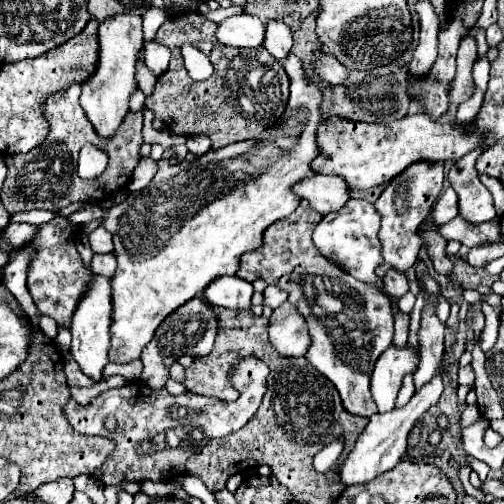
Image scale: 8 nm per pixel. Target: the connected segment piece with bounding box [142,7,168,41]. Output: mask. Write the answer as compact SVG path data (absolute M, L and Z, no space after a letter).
M156 7L148 9L148 11L142 15L142 19L144 19L144 41L150 41L150 39L156 35L156 31L160 29L160 25L162 25L162 21L164 21L166 17L168 17L168 15L166 15L162 9L156 9Z

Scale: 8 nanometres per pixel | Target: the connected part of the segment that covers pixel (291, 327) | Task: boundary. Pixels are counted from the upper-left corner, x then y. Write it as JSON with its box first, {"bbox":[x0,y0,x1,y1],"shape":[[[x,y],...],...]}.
{"bbox":[270,301,310,357],"shape":[[[288,301],[276,307],[270,317],[270,343],[284,357],[302,357],[308,353],[310,339],[304,317],[300,317],[296,307]]]}

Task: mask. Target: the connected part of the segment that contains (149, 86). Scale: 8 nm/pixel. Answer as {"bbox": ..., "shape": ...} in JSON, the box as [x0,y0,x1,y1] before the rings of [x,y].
{"bbox":[136,51,157,96],"shape":[[[144,51],[140,53],[138,63],[136,65],[136,79],[138,86],[146,96],[152,94],[157,77],[144,64]]]}

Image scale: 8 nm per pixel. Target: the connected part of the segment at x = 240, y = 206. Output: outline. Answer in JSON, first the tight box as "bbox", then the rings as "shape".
{"bbox":[68,55,324,363],"shape":[[[290,55],[282,61],[282,67],[286,69],[288,77],[290,77],[290,99],[288,99],[288,105],[286,105],[286,111],[284,111],[284,117],[280,117],[280,121],[272,127],[272,129],[266,129],[260,137],[256,139],[246,139],[246,141],[238,141],[238,143],[232,143],[232,145],[226,145],[226,147],[220,147],[220,149],[210,149],[208,153],[204,153],[202,157],[194,159],[194,161],[182,161],[182,163],[176,163],[176,165],[170,165],[166,159],[158,161],[158,173],[154,175],[154,179],[150,181],[150,207],[146,207],[146,195],[136,195],[136,219],[122,219],[122,215],[130,209],[134,209],[134,205],[118,205],[106,213],[100,211],[100,207],[96,205],[88,205],[86,209],[80,209],[72,215],[68,215],[68,221],[74,221],[74,223],[86,223],[86,221],[92,221],[92,219],[98,219],[98,217],[104,217],[104,227],[114,235],[114,255],[116,255],[116,261],[118,261],[118,269],[116,269],[116,275],[112,279],[112,305],[114,305],[114,313],[112,313],[112,327],[110,327],[110,333],[112,333],[112,347],[110,347],[110,359],[114,363],[130,363],[134,359],[140,357],[142,349],[148,345],[148,341],[154,337],[154,331],[156,327],[164,321],[164,317],[168,317],[168,313],[174,313],[178,307],[182,307],[186,301],[194,299],[198,293],[202,293],[202,289],[206,289],[214,277],[222,277],[222,275],[236,275],[238,267],[240,267],[240,257],[252,249],[260,249],[260,245],[264,245],[264,229],[268,229],[268,225],[276,223],[278,219],[284,219],[288,217],[300,203],[300,199],[292,193],[292,185],[296,185],[296,181],[302,181],[304,177],[312,177],[314,171],[312,171],[312,161],[320,155],[320,147],[318,147],[318,141],[316,141],[316,133],[318,133],[318,127],[320,127],[320,121],[324,121],[322,113],[320,113],[320,105],[324,101],[324,95],[322,95],[322,87],[318,83],[312,81],[306,81],[306,71],[304,71],[304,65],[302,61],[296,57],[296,55]]]}

